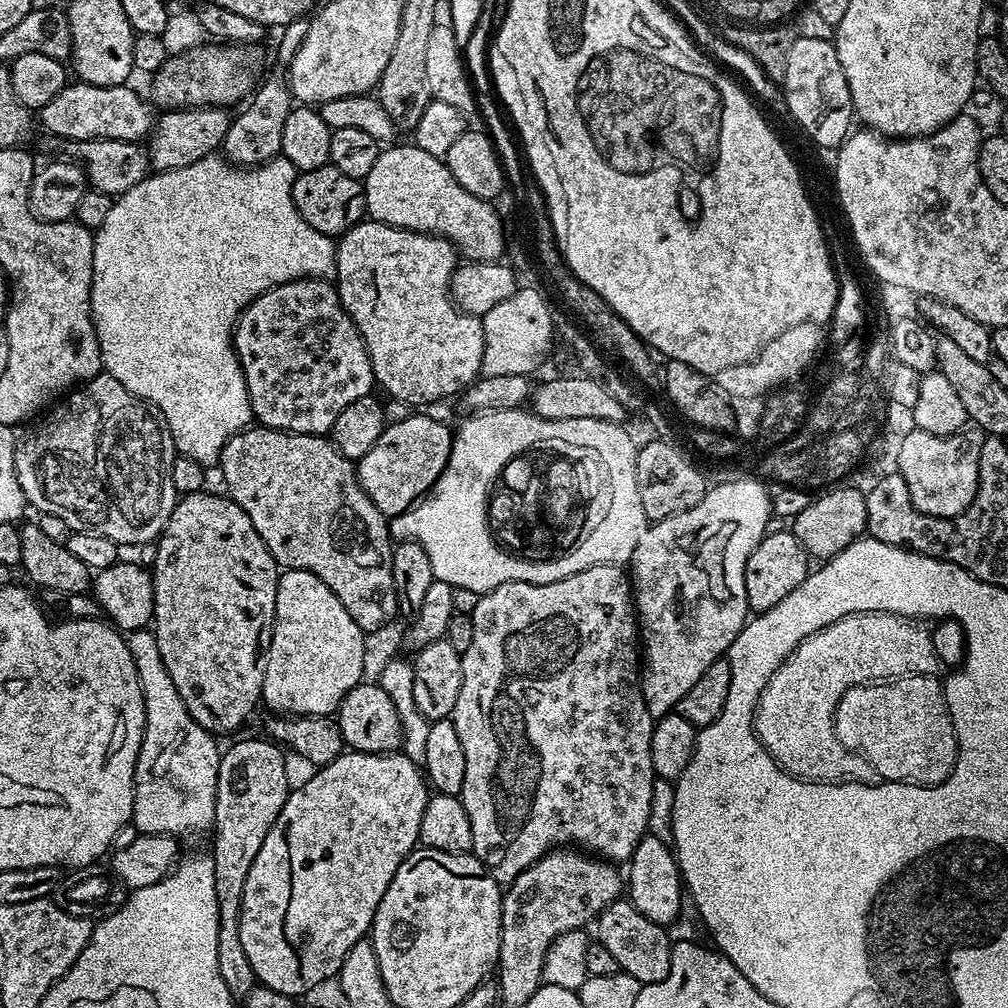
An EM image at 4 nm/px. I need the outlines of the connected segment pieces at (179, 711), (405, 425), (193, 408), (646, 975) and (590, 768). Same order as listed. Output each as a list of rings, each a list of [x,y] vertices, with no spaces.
[[[137,630],[127,633],[126,639],[134,658],[134,666],[138,670],[138,682],[142,686],[144,699],[144,737],[140,756],[136,759],[136,793],[131,823],[134,828],[136,824],[137,833],[167,838],[177,838],[183,832],[196,832],[199,828],[207,829],[215,818],[216,787],[222,755],[221,749],[216,749],[217,737],[198,726],[194,718],[190,718],[178,694],[178,686],[174,686],[174,678],[170,678],[162,662],[162,654],[158,654],[155,635],[148,630]]]
[[[420,414],[420,416],[408,416],[405,420],[396,420],[385,427],[384,433],[380,435],[378,440],[370,446],[370,450],[366,450],[366,454],[355,465],[356,474],[358,477],[358,483],[362,491],[370,498],[370,502],[374,502],[374,506],[378,506],[378,510],[385,518],[399,518],[409,511],[431,489],[433,482],[440,476],[442,470],[448,458],[450,456],[450,450],[452,449],[452,437],[454,435],[453,429],[449,425],[441,420],[434,420],[426,414]]]
[[[211,154],[211,155],[208,155],[208,156],[203,156],[203,157],[201,157],[201,159],[200,159],[200,160],[198,160],[198,161],[196,161],[196,162],[194,162],[194,163],[193,163],[193,164],[187,164],[187,165],[186,165],[186,166],[182,166],[182,167],[181,167],[181,168],[171,168],[171,169],[170,169],[170,171],[169,171],[169,172],[152,172],[152,173],[151,173],[151,174],[148,174],[148,175],[145,175],[145,177],[144,177],[144,179],[143,179],[143,180],[139,180],[139,181],[138,181],[138,182],[137,182],[137,184],[135,184],[135,186],[133,186],[133,188],[131,188],[131,189],[130,189],[130,190],[126,190],[126,191],[125,191],[125,192],[121,192],[121,193],[120,193],[120,195],[119,195],[119,196],[117,196],[117,197],[115,197],[115,199],[113,199],[113,201],[112,201],[112,205],[111,205],[111,206],[110,206],[110,214],[106,214],[106,222],[102,222],[102,226],[101,226],[101,227],[100,227],[100,228],[98,228],[98,229],[95,229],[95,232],[94,232],[94,235],[93,235],[93,237],[92,237],[92,289],[91,289],[91,290],[90,290],[90,306],[91,306],[91,307],[92,307],[92,324],[93,324],[93,326],[95,326],[95,328],[96,328],[96,337],[97,337],[97,338],[98,338],[98,346],[99,346],[99,347],[100,347],[100,362],[101,362],[101,365],[102,365],[102,368],[103,368],[103,371],[104,371],[104,372],[105,372],[105,373],[107,373],[107,375],[109,375],[109,376],[113,376],[113,377],[114,377],[114,378],[118,378],[118,382],[122,382],[122,386],[126,386],[126,390],[130,390],[130,391],[131,391],[131,392],[133,392],[133,393],[134,393],[134,395],[135,395],[135,396],[139,396],[139,397],[140,397],[140,399],[141,399],[141,400],[143,400],[143,401],[145,401],[145,402],[147,402],[147,403],[148,403],[148,404],[149,404],[149,405],[152,405],[152,406],[154,406],[154,408],[155,408],[155,411],[156,411],[156,412],[157,412],[157,413],[159,413],[159,415],[160,415],[160,416],[161,416],[161,417],[162,417],[162,420],[163,420],[163,423],[164,423],[164,424],[165,424],[165,425],[166,425],[166,432],[167,432],[167,435],[168,435],[168,436],[169,436],[169,437],[170,437],[170,440],[171,440],[171,436],[170,436],[170,435],[172,435],[172,440],[173,440],[173,442],[174,442],[174,443],[176,443],[176,448],[177,448],[177,450],[178,450],[178,451],[180,451],[180,453],[179,453],[179,455],[180,455],[180,456],[181,456],[181,457],[184,457],[184,458],[187,458],[187,459],[189,459],[189,460],[191,460],[191,461],[192,461],[192,462],[194,462],[194,463],[198,463],[198,464],[200,464],[200,465],[203,465],[203,466],[209,466],[209,464],[212,464],[212,466],[216,466],[216,465],[219,465],[219,462],[220,462],[220,455],[222,455],[222,454],[223,454],[223,452],[224,452],[224,447],[226,447],[226,445],[227,445],[227,444],[228,444],[228,440],[229,440],[229,439],[231,439],[231,437],[232,437],[232,436],[238,436],[238,435],[240,435],[240,433],[241,433],[241,432],[243,432],[243,431],[244,431],[244,429],[245,429],[245,428],[247,428],[247,427],[249,427],[249,425],[251,425],[251,424],[252,424],[252,423],[253,423],[253,420],[254,420],[254,417],[253,417],[253,415],[252,415],[252,403],[251,403],[251,402],[250,402],[250,398],[249,398],[249,397],[248,397],[248,387],[247,387],[247,386],[246,386],[246,378],[245,378],[245,377],[244,377],[244,371],[243,371],[243,370],[242,370],[242,366],[241,366],[241,365],[240,365],[240,358],[239,358],[239,356],[237,356],[237,355],[236,355],[236,346],[235,346],[235,343],[234,343],[234,333],[235,333],[235,330],[236,330],[236,322],[237,322],[237,320],[239,320],[239,318],[240,318],[240,314],[241,314],[241,312],[243,312],[243,311],[244,311],[244,309],[245,309],[245,308],[247,308],[247,307],[248,307],[248,305],[250,305],[250,304],[253,304],[253,303],[254,303],[254,301],[256,301],[256,300],[257,300],[257,298],[258,298],[258,297],[260,297],[260,294],[261,294],[261,289],[260,289],[260,288],[259,288],[259,287],[257,287],[257,288],[160,288],[160,287],[162,287],[162,286],[163,286],[163,284],[164,284],[164,276],[163,276],[163,274],[162,274],[162,273],[160,273],[160,268],[159,268],[159,266],[158,266],[158,265],[156,265],[156,263],[158,263],[158,262],[159,262],[159,260],[161,260],[161,262],[162,262],[162,263],[164,263],[164,264],[172,264],[172,272],[173,272],[173,274],[174,274],[174,275],[176,275],[176,276],[189,276],[189,278],[190,278],[190,279],[192,279],[192,280],[268,280],[268,282],[266,282],[266,284],[267,284],[267,287],[268,287],[268,288],[277,288],[277,287],[278,287],[278,285],[279,285],[279,284],[289,284],[289,282],[290,282],[290,281],[292,281],[292,280],[303,280],[303,279],[305,279],[305,278],[332,278],[332,277],[335,277],[335,274],[336,274],[336,249],[337,249],[337,245],[336,245],[336,244],[335,244],[335,243],[334,243],[334,240],[333,240],[333,237],[330,237],[330,236],[327,236],[327,235],[326,235],[326,234],[322,234],[322,233],[321,233],[321,232],[319,232],[319,231],[318,231],[318,230],[314,230],[314,226],[310,226],[310,222],[306,222],[306,221],[305,221],[305,220],[304,220],[304,219],[303,219],[303,218],[302,218],[302,214],[298,214],[298,206],[294,206],[294,194],[293,194],[293,193],[292,193],[292,191],[293,191],[293,190],[294,190],[294,182],[295,182],[295,181],[296,181],[296,177],[297,177],[297,175],[298,175],[298,170],[297,170],[297,169],[296,169],[296,168],[295,168],[295,166],[293,166],[293,165],[292,165],[292,163],[291,163],[291,162],[290,162],[290,161],[288,161],[288,160],[285,160],[285,159],[283,159],[283,158],[280,158],[280,159],[279,159],[279,160],[277,160],[277,161],[276,161],[276,162],[275,162],[275,163],[273,163],[273,164],[269,164],[269,166],[268,166],[268,167],[266,167],[266,168],[264,168],[264,169],[260,169],[260,171],[258,171],[258,172],[250,172],[250,173],[248,173],[248,172],[233,172],[233,170],[232,170],[232,169],[230,169],[230,168],[225,168],[225,166],[224,166],[224,164],[219,164],[219,163],[217,163],[217,160],[216,160],[216,159],[215,159],[215,158],[214,158],[214,157],[213,157],[213,156],[212,156],[212,154]]]
[[[621,898],[608,905],[598,917],[598,940],[616,959],[619,971],[629,972],[641,985],[662,982],[672,969],[672,944],[670,936],[661,925],[639,912],[627,899]]]
[[[599,564],[590,566],[578,574],[570,574],[561,580],[545,584],[511,580],[483,593],[473,604],[470,619],[472,637],[463,649],[468,655],[468,660],[460,658],[462,676],[468,676],[468,680],[462,680],[464,692],[458,690],[460,708],[454,706],[450,719],[454,727],[460,724],[458,742],[462,744],[462,754],[468,752],[466,760],[468,784],[462,782],[458,798],[464,804],[466,814],[470,818],[471,855],[481,860],[489,873],[500,882],[515,880],[531,864],[549,855],[550,850],[557,846],[572,846],[568,844],[581,844],[582,847],[597,852],[592,854],[608,862],[616,862],[614,860],[628,862],[640,840],[648,832],[652,787],[658,778],[656,771],[652,769],[654,718],[644,701],[642,676],[638,671],[638,644],[636,648],[638,613],[629,573],[619,564]]]

